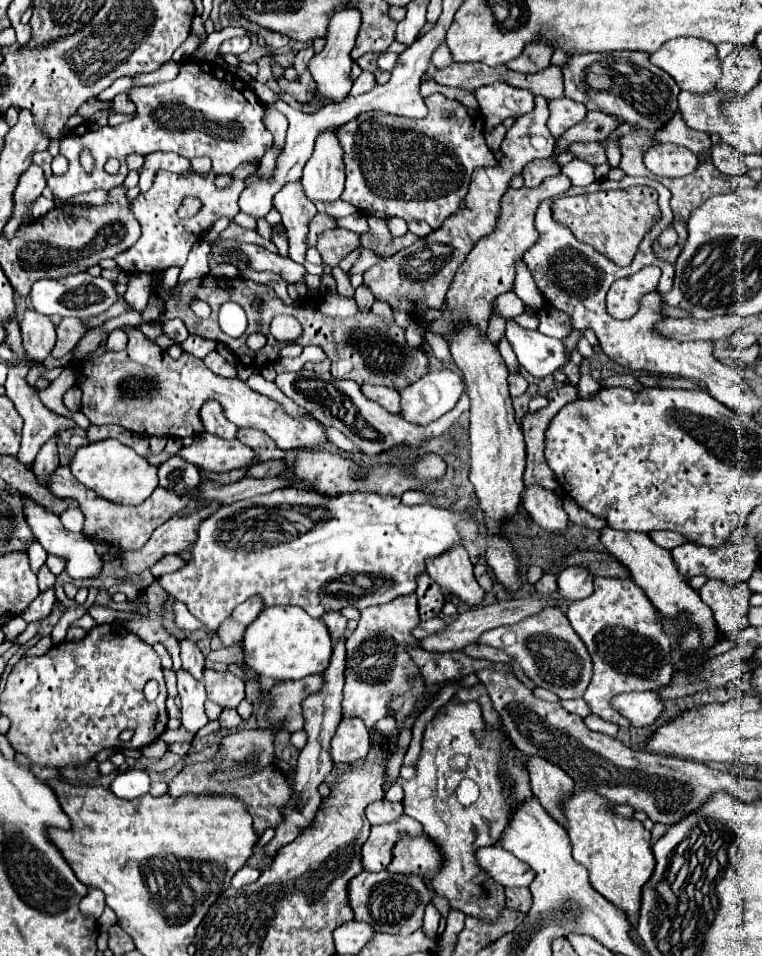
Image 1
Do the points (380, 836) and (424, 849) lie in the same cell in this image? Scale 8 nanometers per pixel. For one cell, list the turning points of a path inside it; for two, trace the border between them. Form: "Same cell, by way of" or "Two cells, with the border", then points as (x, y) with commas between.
Two cells, with the border (387, 870), (393, 860), (393, 849), (395, 849), (396, 844), (401, 842), (403, 837), (417, 838), (423, 833)

